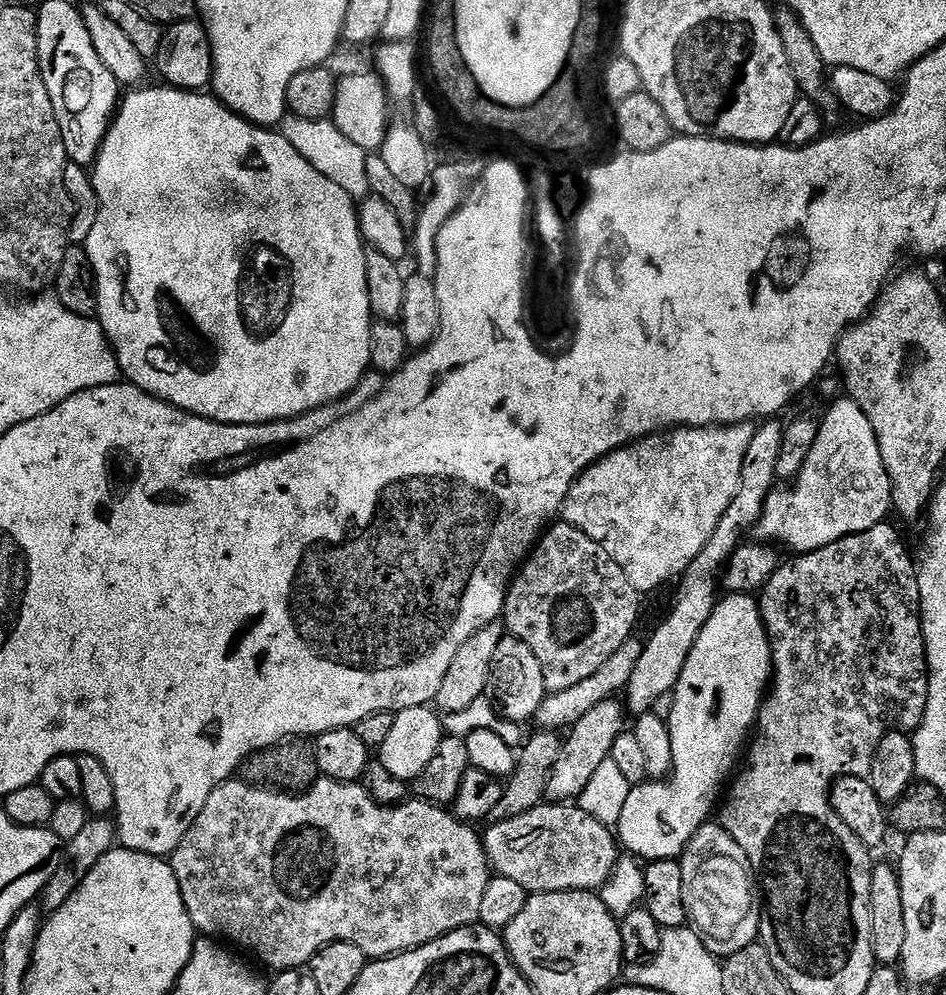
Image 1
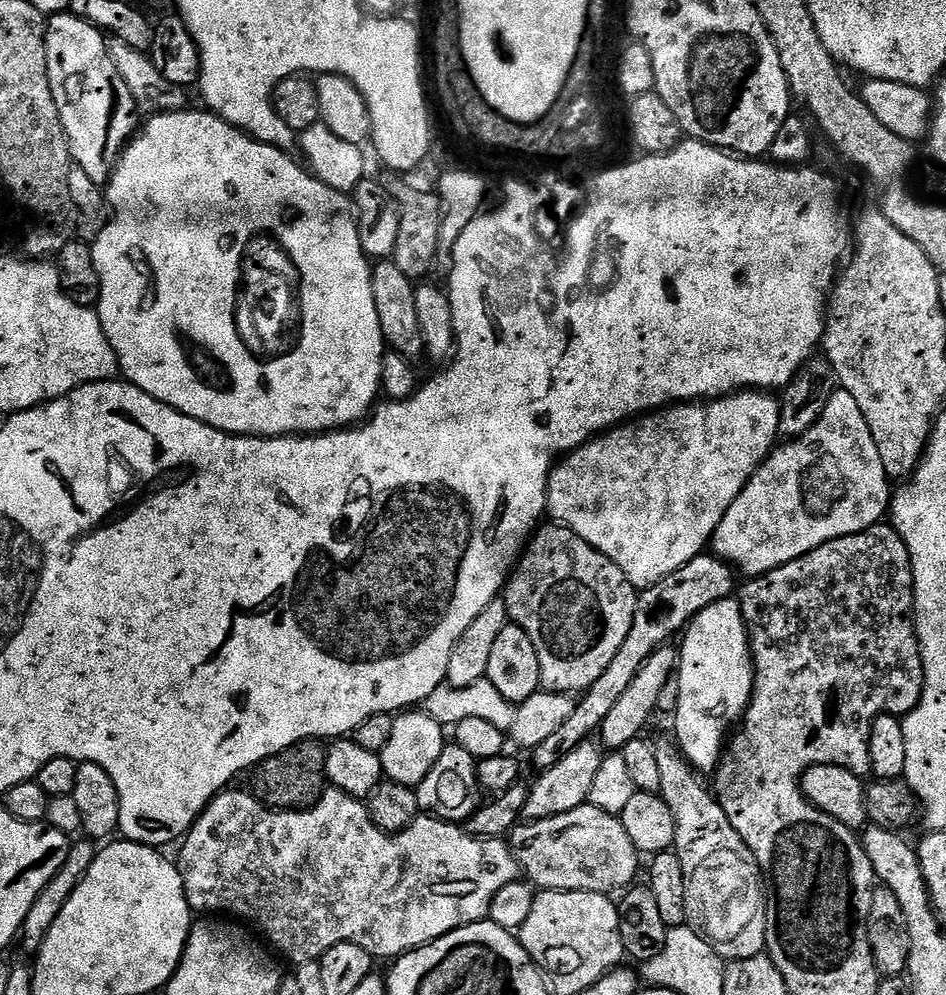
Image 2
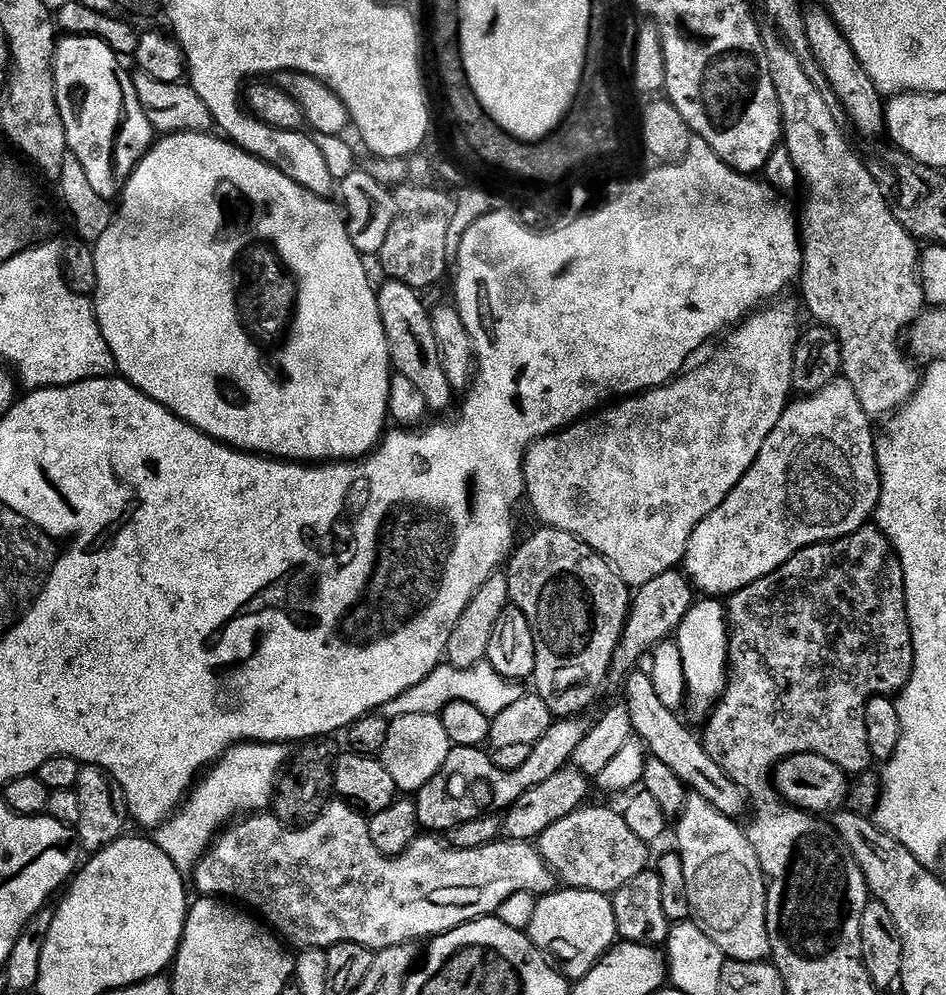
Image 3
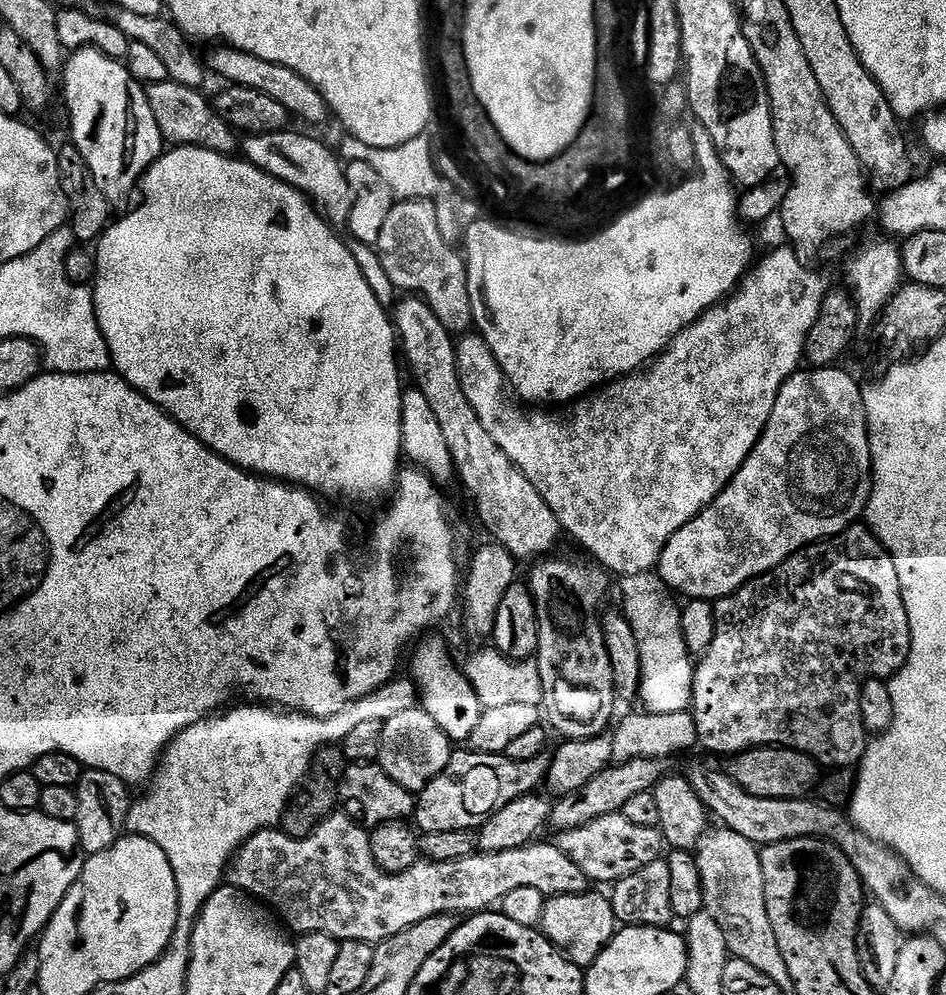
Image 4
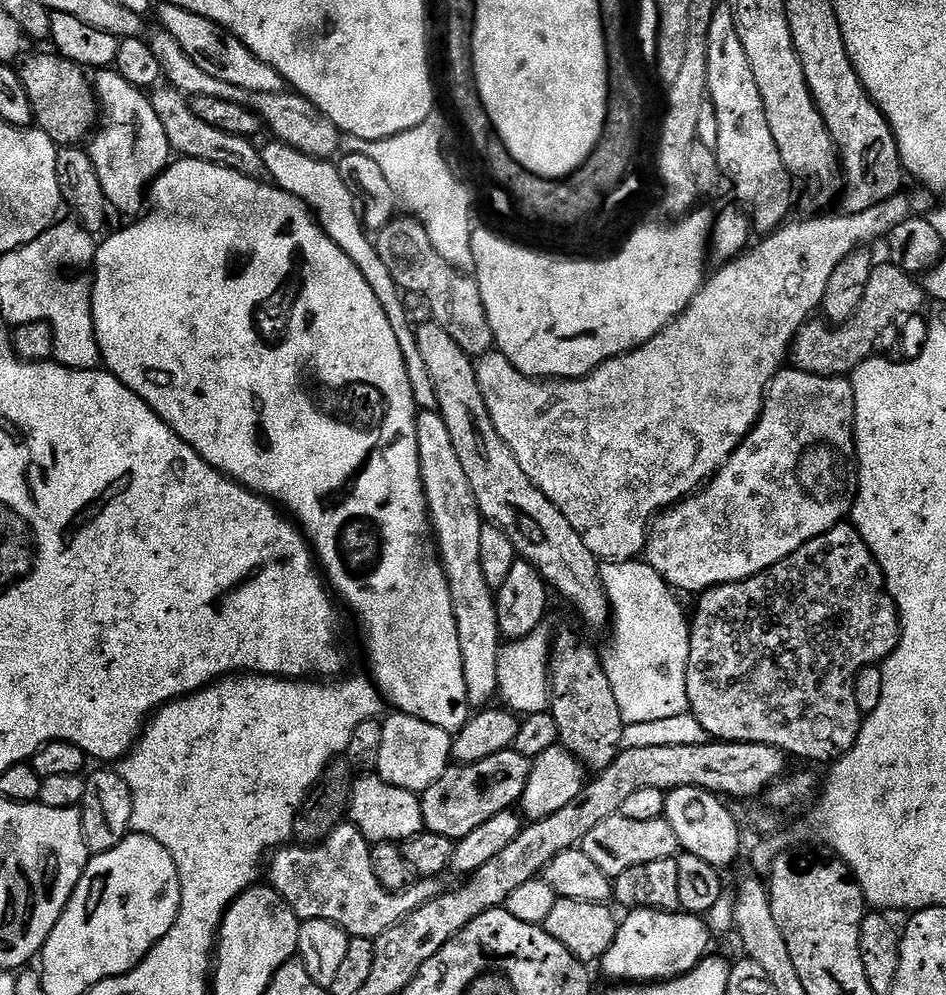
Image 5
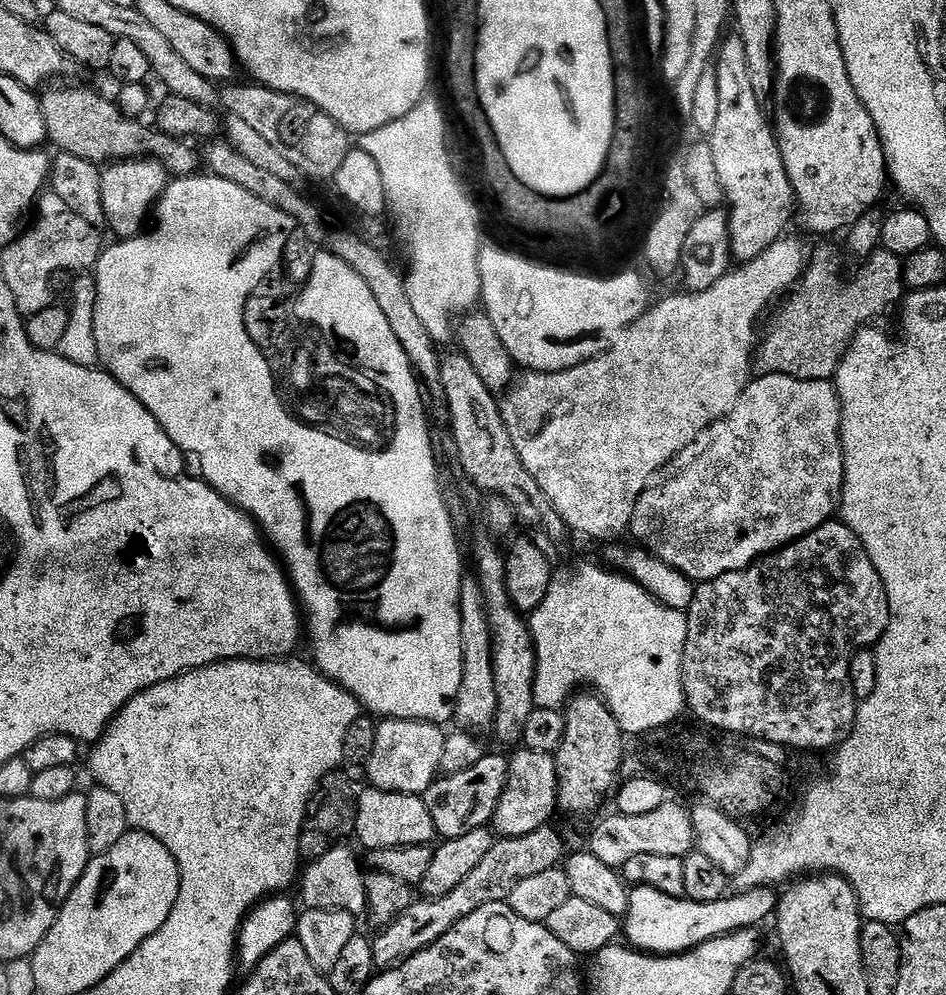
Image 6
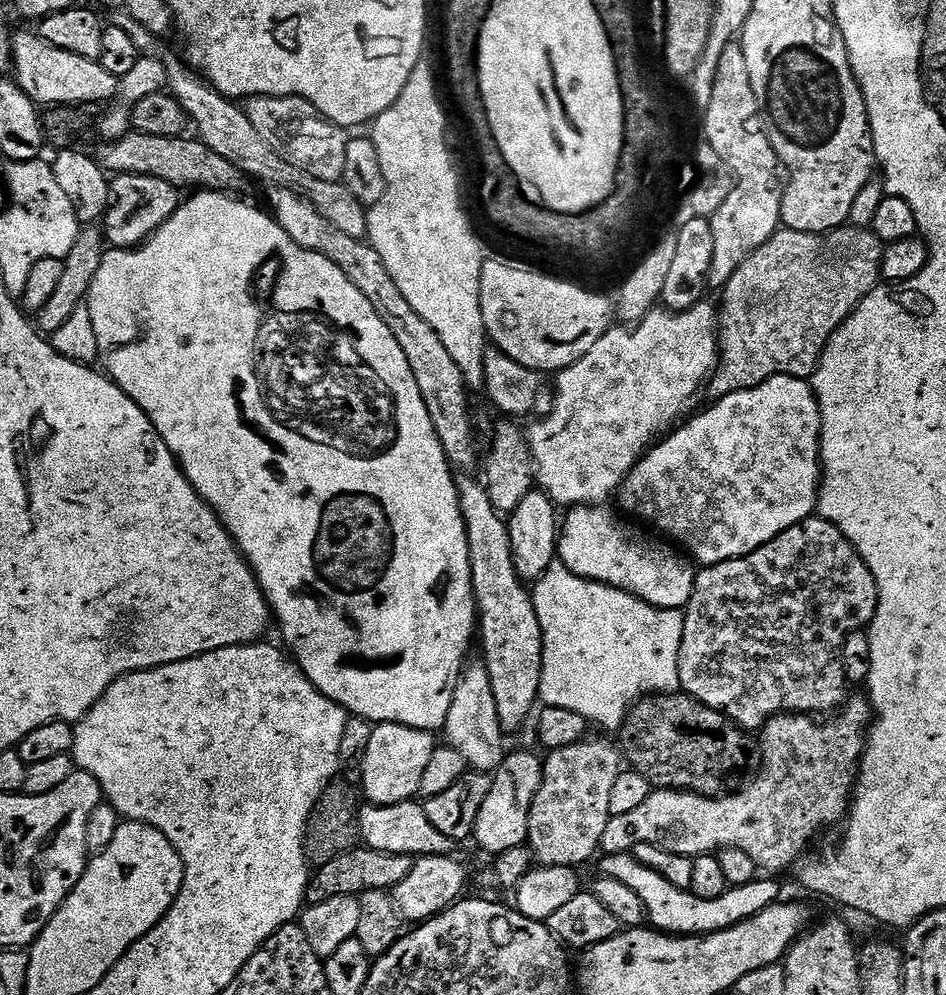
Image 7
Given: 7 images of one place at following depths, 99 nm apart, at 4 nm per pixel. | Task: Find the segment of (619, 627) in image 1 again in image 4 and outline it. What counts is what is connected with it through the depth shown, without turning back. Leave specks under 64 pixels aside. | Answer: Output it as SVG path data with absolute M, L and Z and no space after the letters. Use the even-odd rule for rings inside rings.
M544 558L539 562L531 565L532 573L526 577L528 589L532 592L532 597L536 603L536 621L538 622L538 650L534 657L538 670L540 671L540 685L542 686L542 712L558 731L561 737L569 740L593 740L596 736L605 735L609 731L610 725L613 723L612 715L616 712L616 704L618 705L618 697L616 687L612 681L612 671L610 670L610 654L606 654L606 642L602 634L602 626L600 625L600 617L602 615L602 607L600 603L608 596L608 579L609 573L605 569L597 566L595 563L579 564L576 560L552 560L553 558Z

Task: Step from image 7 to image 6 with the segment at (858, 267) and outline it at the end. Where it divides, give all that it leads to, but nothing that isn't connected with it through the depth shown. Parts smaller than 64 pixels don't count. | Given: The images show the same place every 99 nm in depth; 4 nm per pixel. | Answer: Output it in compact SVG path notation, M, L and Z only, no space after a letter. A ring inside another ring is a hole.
M824 244L816 253L811 253L810 263L805 267L798 283L796 293L776 312L776 321L768 332L768 337L759 341L754 357L754 368L765 376L789 376L799 380L832 380L838 366L846 354L848 345L852 343L860 329L871 325L875 316L880 316L891 304L899 305L905 295L904 261L899 256L890 254L879 247L856 272L853 280L844 280L840 273L840 256L834 249Z

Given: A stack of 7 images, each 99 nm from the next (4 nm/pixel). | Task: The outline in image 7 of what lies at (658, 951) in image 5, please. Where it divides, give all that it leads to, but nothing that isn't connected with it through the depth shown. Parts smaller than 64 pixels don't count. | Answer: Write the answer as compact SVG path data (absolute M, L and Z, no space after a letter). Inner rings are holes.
M605 855L603 859L599 875L609 880L626 882L626 886L630 886L630 890L634 890L634 894L638 894L638 898L642 898L647 923L653 929L664 934L698 936L706 932L720 932L724 928L734 926L762 910L766 910L781 899L780 888L772 881L775 880L772 878L764 878L768 880L757 878L751 884L729 887L728 892L722 894L722 898L707 900L698 898L689 889L679 888L666 882L666 878L662 878L662 874L642 866L642 862L638 862L635 855Z

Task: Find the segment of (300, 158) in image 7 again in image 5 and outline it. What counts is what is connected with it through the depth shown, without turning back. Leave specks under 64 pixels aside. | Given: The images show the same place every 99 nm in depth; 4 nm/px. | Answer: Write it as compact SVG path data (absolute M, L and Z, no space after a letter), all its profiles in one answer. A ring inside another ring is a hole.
M156 30L153 36L147 37L147 41L154 50L154 55L158 57L158 66L163 79L185 96L206 94L210 98L226 98L226 102L247 104L258 113L261 125L267 131L269 128L277 136L275 139L279 143L290 146L307 156L313 156L316 160L331 161L341 151L342 134L336 129L334 122L330 122L330 118L326 118L326 114L322 114L318 106L314 106L299 92L285 90L278 94L254 94L246 90L238 90L238 86L229 86L226 82L221 82L219 78L210 78L210 74L205 74L197 64L190 62L190 58L182 54L182 46L178 46L178 42L170 38L170 34Z

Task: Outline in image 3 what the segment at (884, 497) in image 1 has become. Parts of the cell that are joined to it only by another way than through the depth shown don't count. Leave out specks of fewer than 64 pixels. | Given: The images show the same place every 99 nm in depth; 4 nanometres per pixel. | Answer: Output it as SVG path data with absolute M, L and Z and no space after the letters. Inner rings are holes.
M843 378L830 382L830 386L826 386L826 390L818 394L793 399L782 418L778 418L778 426L770 430L770 438L766 438L762 450L758 450L758 458L754 458L754 466L746 470L742 482L738 482L738 486L730 490L730 494L722 502L722 506L714 510L714 514L698 522L682 561L683 571L692 581L693 589L708 598L727 598L732 593L758 582L758 578L766 578L766 574L778 570L794 553L802 551L803 548L808 548L811 544L823 544L825 540L841 540L843 536L849 536L865 527L873 519L880 501L880 468L876 464L877 437L872 436L872 424L866 410L862 410L862 402L858 402L858 394L854 394L854 386L850 386L850 382Z

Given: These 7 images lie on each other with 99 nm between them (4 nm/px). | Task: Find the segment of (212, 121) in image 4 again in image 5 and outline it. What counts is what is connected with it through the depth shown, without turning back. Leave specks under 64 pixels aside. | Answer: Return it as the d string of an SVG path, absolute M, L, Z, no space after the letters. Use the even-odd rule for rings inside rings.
M164 86L155 89L150 99L154 106L154 114L158 114L158 122L162 122L162 130L166 130L166 138L177 157L210 162L214 166L241 172L255 180L265 175L263 151L259 147L256 149L252 140L234 134L225 134L224 131L217 130L195 117L194 110L190 110L188 105L188 97L183 93Z

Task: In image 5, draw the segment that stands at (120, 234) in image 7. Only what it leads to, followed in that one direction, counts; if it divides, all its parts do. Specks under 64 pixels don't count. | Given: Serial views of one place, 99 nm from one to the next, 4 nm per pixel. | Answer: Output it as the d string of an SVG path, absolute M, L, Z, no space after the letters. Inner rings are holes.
M114 70L101 71L97 76L100 77L95 77L94 87L102 115L98 120L99 127L91 137L92 145L88 144L86 151L94 162L98 182L102 182L102 194L108 199L109 209L113 213L121 212L124 216L135 217L145 207L146 193L152 181L168 167L174 153L166 138L166 130L162 130L162 122L158 122L158 114L154 114L151 99L141 89L130 86L130 82L126 82L126 78L122 78Z

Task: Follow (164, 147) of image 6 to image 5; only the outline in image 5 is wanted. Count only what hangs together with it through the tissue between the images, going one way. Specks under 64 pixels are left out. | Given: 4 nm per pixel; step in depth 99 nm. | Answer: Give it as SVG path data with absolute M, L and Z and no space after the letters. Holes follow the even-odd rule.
M40 52L37 56L25 55L18 71L26 86L26 94L30 94L35 125L48 134L57 147L76 146L83 143L82 140L86 140L97 125L100 111L96 89L89 73L79 64L48 52Z

